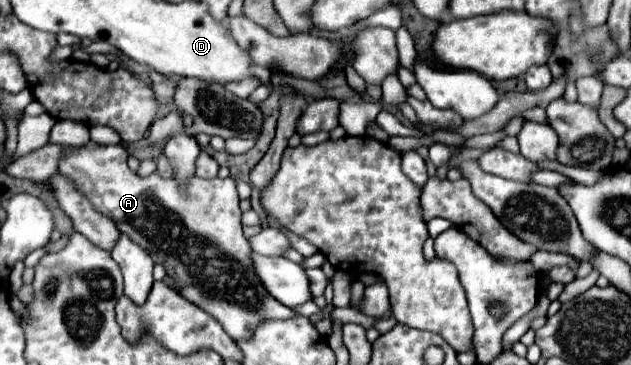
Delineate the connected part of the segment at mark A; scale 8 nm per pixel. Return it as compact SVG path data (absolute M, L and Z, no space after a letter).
M89 141L83 147L67 147L63 149L63 157L59 159L59 173L75 185L75 189L91 201L91 205L115 221L121 233L129 235L133 243L139 243L149 255L153 255L155 263L163 263L167 277L173 281L175 289L191 303L207 311L215 317L227 335L233 341L249 339L255 333L255 327L263 321L271 319L291 319L297 313L289 307L283 307L277 299L267 295L263 283L255 275L255 267L251 267L251 245L243 237L241 229L241 209L239 197L235 191L235 181L227 179L199 179L191 175L187 179L187 187L181 189L181 183L175 177L161 177L159 173L151 173L141 177L127 167L127 149L123 145L99 145Z

